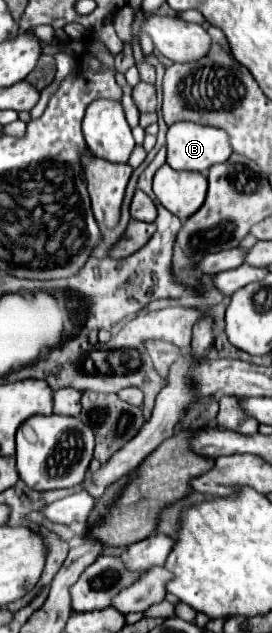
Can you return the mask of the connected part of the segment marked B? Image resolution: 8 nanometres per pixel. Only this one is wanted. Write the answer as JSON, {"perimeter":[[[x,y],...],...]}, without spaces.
{"perimeter":[[[190,122],[172,124],[168,128],[168,166],[174,170],[208,172],[210,166],[224,162],[232,148],[228,136],[220,128],[198,126]]]}

